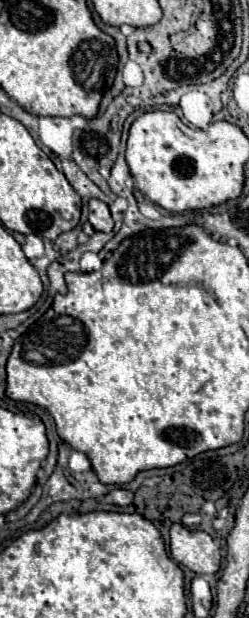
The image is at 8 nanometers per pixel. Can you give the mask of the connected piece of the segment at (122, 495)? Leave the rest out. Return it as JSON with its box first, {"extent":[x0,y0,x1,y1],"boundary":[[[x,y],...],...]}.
{"extent":[110,488,132,506],"boundary":[[[114,488],[112,492],[110,492],[110,496],[112,496],[112,502],[116,504],[116,506],[128,506],[130,502],[132,502],[132,492],[130,490],[122,490],[122,488]]]}

